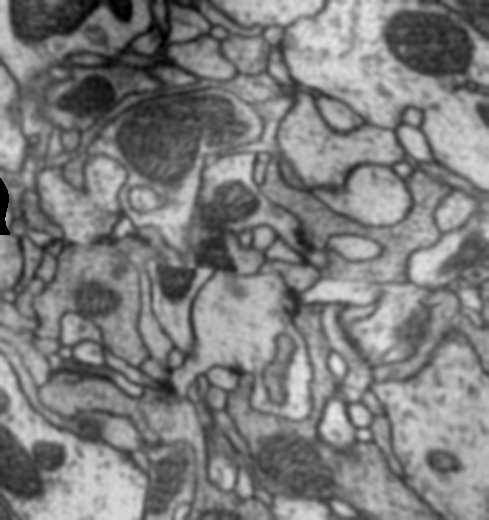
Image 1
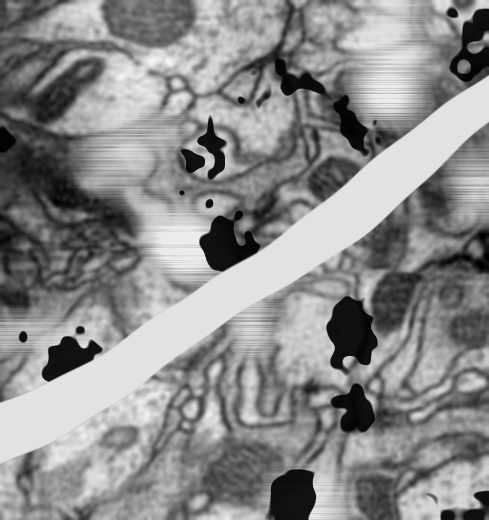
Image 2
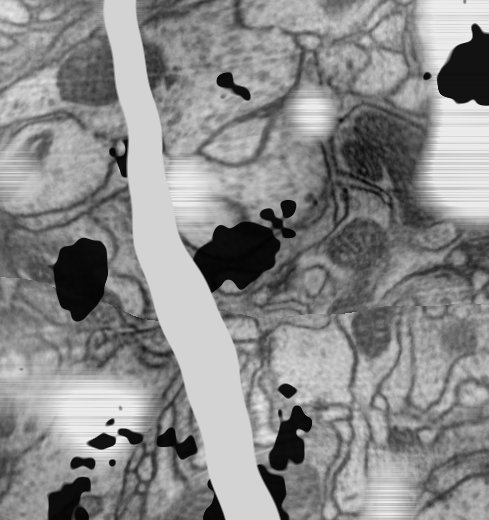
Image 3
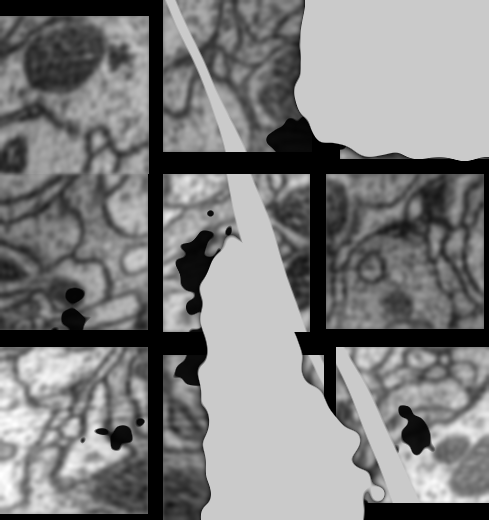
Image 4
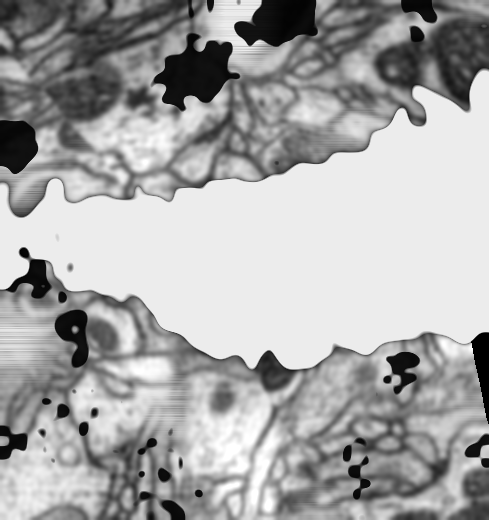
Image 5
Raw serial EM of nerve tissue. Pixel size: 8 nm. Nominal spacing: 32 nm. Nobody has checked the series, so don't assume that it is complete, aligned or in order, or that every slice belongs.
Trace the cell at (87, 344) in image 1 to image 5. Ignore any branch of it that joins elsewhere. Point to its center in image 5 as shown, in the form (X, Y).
(371, 429)

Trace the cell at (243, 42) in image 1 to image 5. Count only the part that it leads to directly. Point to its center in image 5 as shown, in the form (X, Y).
(268, 100)

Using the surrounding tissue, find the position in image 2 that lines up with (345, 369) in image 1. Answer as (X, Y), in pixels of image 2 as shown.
(208, 370)

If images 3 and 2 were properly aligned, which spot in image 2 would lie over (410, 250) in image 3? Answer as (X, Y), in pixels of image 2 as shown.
(429, 235)

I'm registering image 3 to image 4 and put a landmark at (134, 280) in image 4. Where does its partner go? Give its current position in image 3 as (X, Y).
(229, 301)

